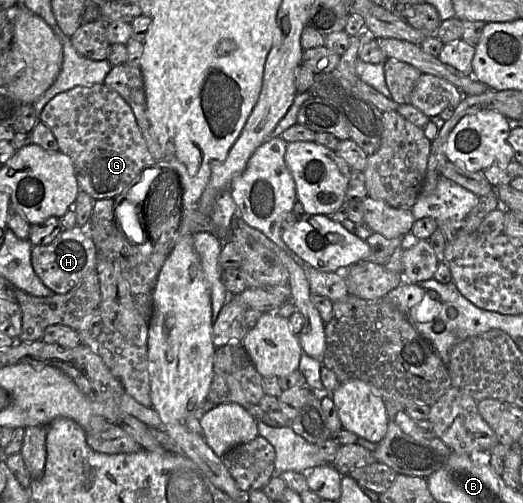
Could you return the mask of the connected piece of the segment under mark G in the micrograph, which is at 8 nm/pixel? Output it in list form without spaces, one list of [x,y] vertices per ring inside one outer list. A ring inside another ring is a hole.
[[[104,84],[76,86],[57,94],[44,106],[39,121],[53,132],[59,151],[73,161],[80,190],[94,200],[120,195],[146,167],[156,161],[148,149],[131,107],[117,92]]]

